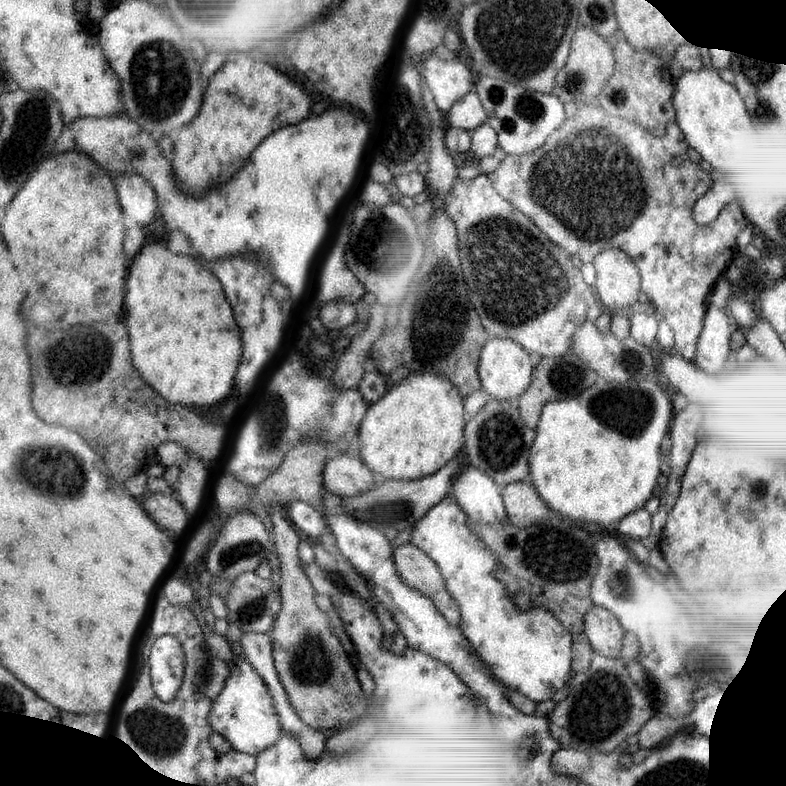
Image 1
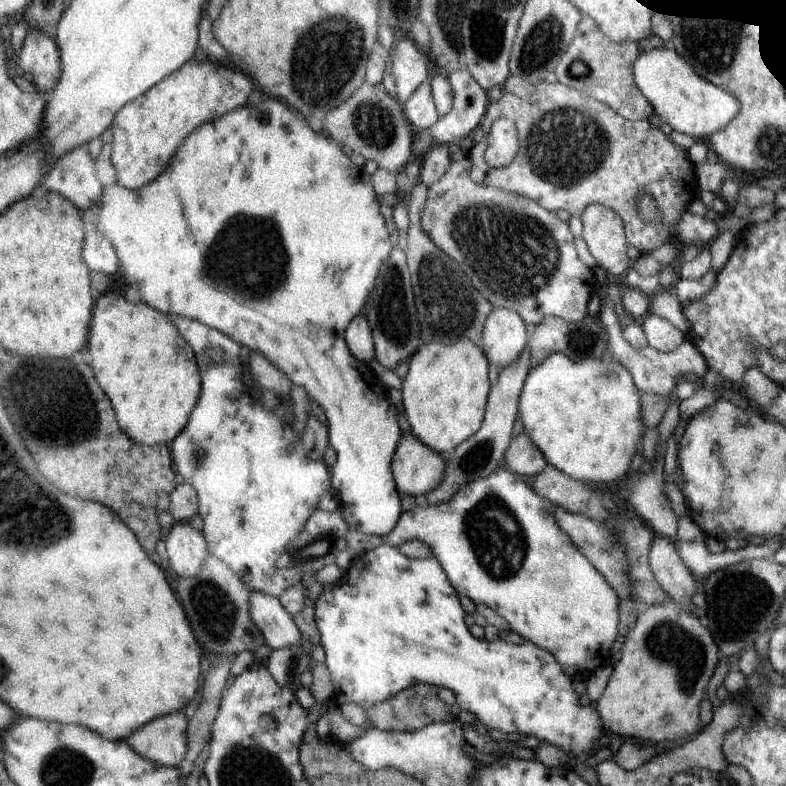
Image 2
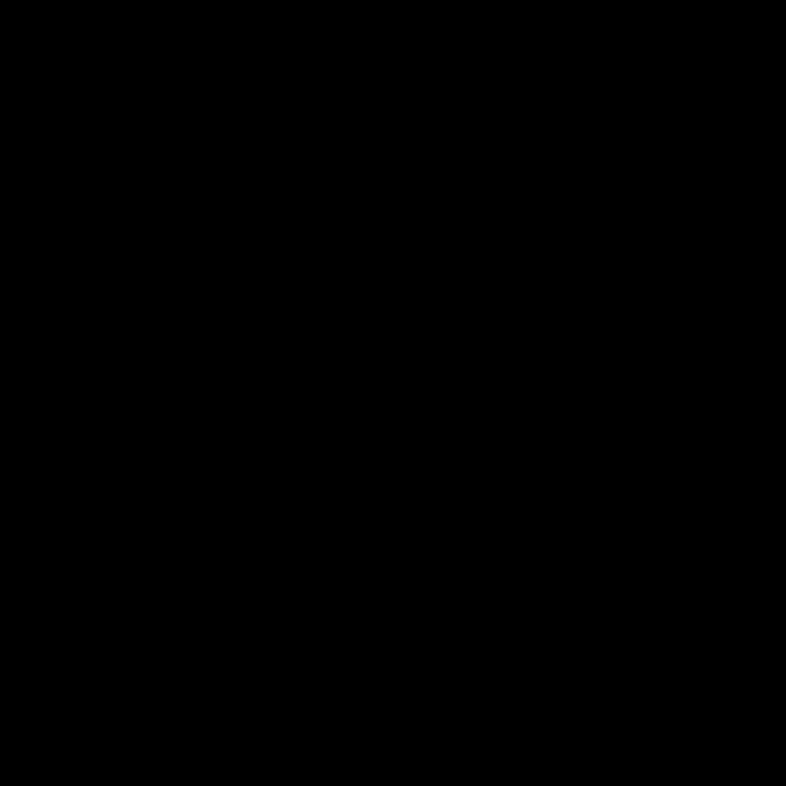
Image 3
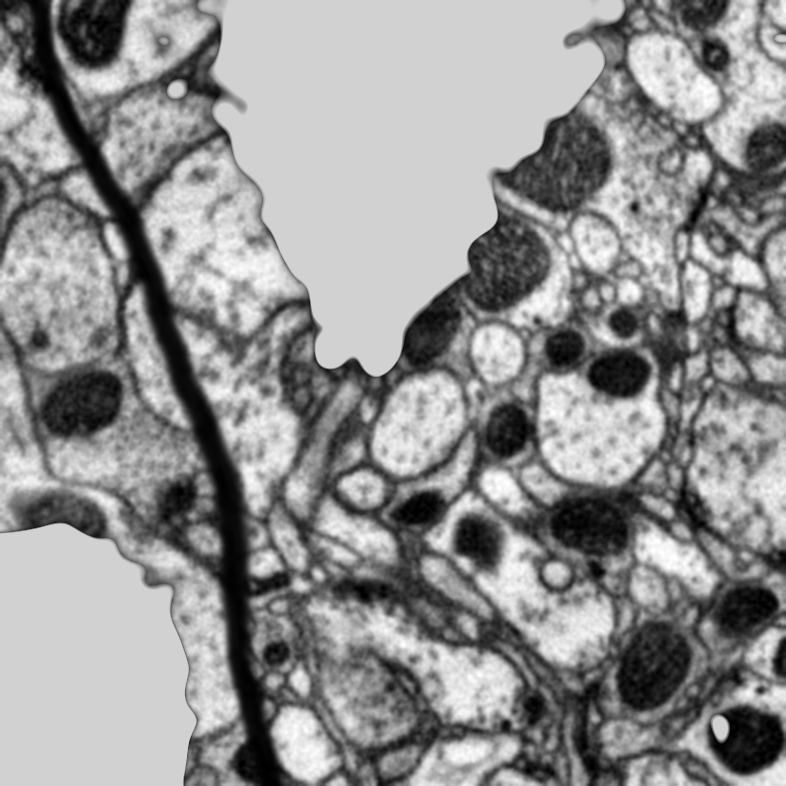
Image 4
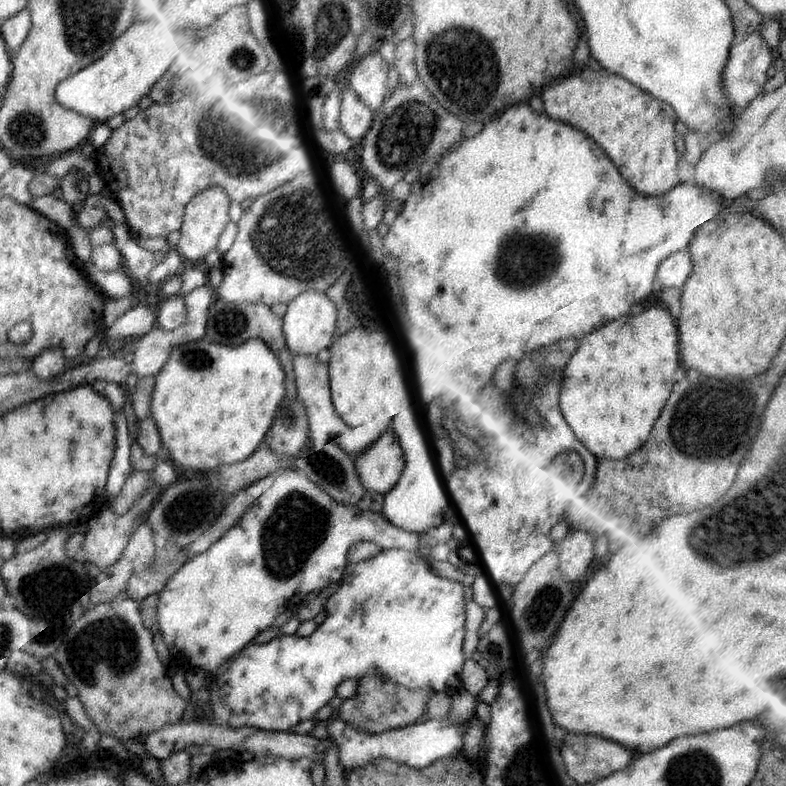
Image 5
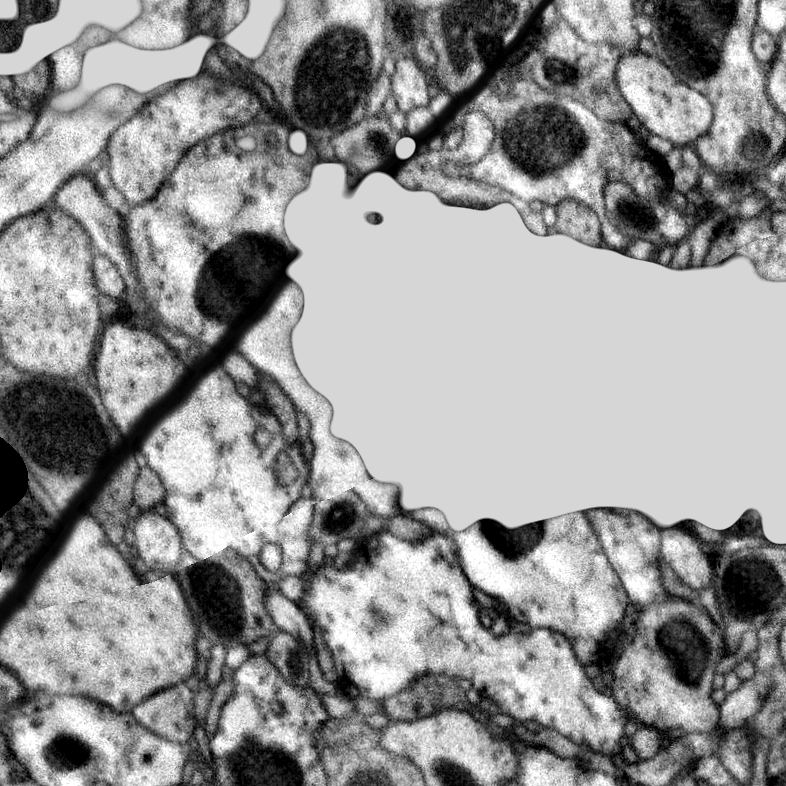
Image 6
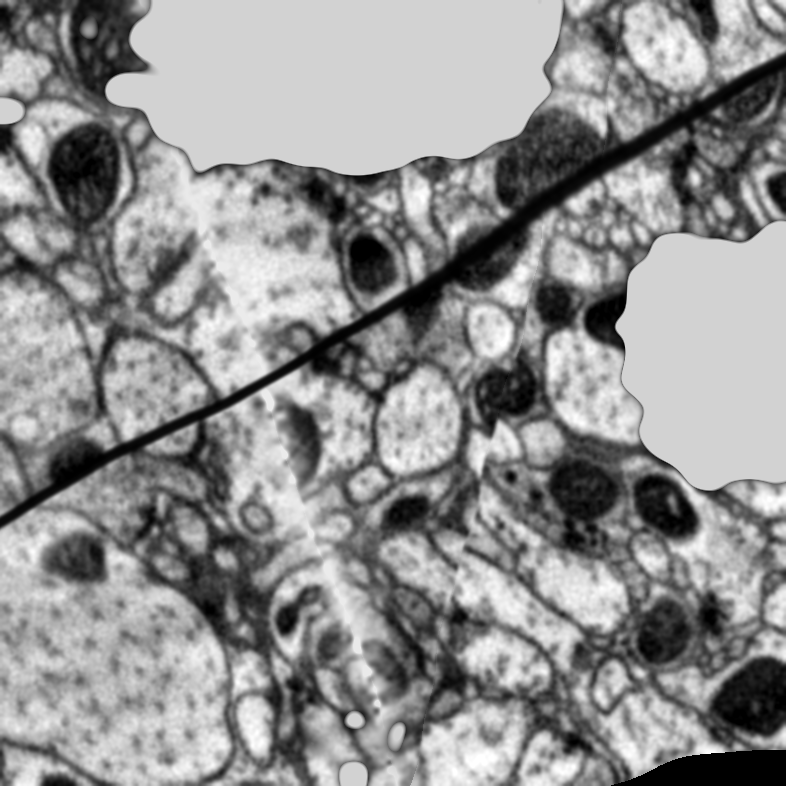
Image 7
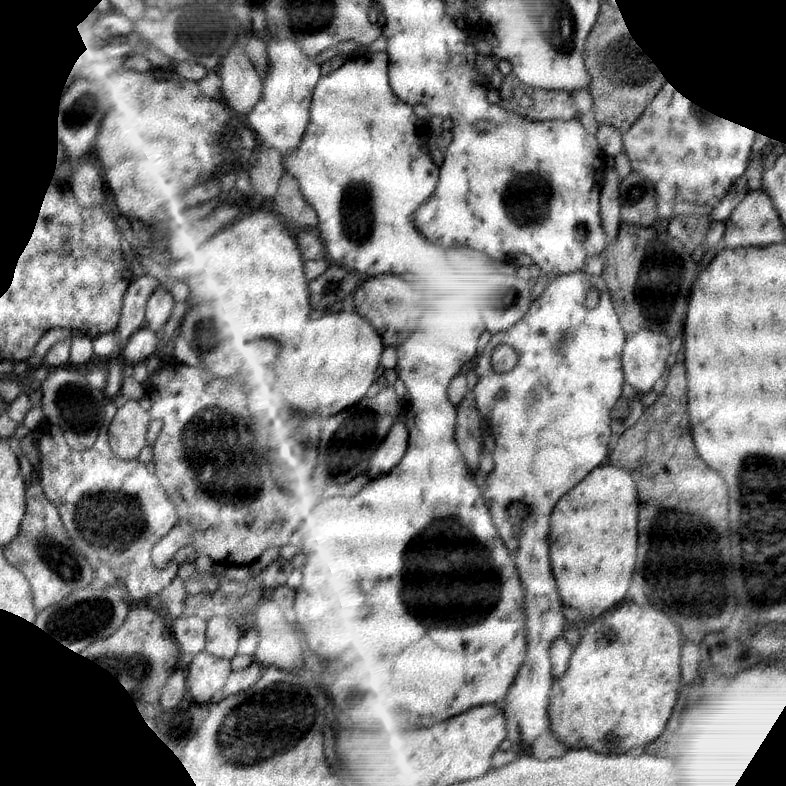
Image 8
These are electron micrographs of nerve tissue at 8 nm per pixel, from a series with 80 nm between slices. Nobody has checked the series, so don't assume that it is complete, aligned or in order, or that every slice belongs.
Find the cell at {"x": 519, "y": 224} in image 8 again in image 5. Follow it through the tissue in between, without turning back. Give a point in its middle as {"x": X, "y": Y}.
{"x": 393, "y": 617}

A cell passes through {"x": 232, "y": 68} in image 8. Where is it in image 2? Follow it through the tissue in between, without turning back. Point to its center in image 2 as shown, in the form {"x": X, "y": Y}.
{"x": 666, "y": 562}

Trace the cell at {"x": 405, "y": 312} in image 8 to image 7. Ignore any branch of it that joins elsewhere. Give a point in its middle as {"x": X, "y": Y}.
{"x": 367, "y": 485}

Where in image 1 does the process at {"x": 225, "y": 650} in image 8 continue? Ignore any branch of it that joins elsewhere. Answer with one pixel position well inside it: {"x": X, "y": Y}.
{"x": 468, "y": 114}

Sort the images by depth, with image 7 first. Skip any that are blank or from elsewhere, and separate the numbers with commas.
7, 1, 4, 5, 2, 6, 8

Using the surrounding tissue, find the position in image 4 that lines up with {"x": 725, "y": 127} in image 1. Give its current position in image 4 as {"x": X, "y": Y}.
{"x": 681, "y": 75}

